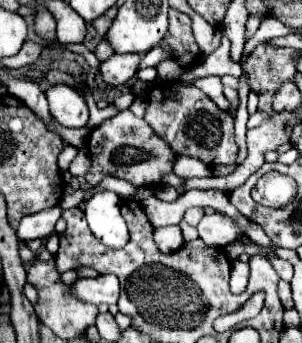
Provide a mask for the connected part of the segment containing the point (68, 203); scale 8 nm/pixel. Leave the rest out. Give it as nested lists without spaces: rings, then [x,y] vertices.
[[[85,190],[75,191],[73,194],[64,195],[62,200],[60,201],[60,207],[63,210],[70,209],[73,207],[79,206],[79,204],[84,201]]]

